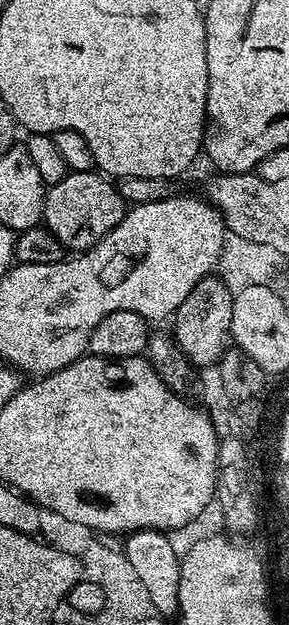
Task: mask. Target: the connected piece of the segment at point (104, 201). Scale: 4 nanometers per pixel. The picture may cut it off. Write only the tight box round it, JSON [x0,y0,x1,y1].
[42,170,127,252]

